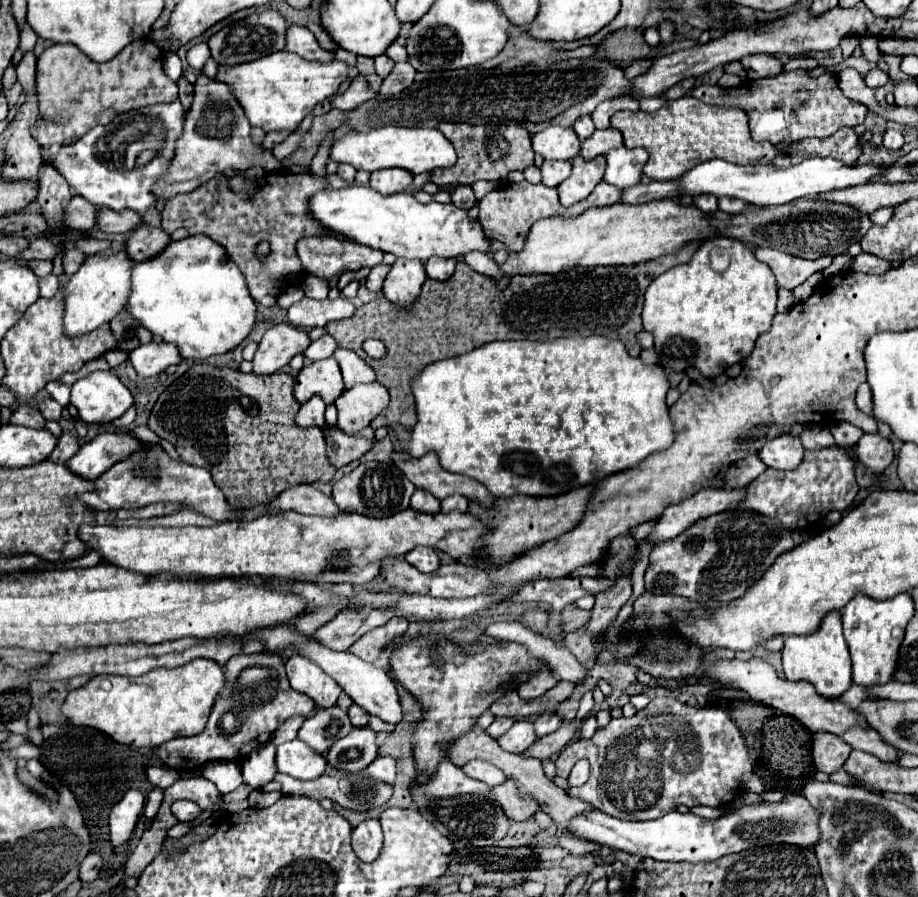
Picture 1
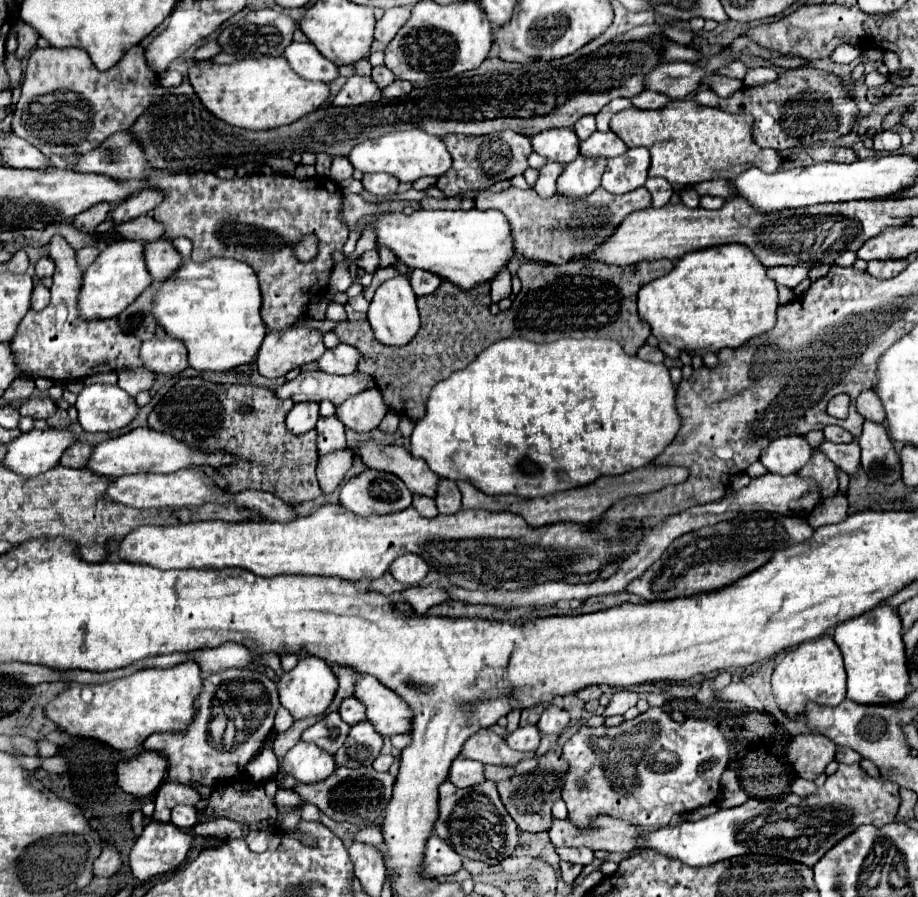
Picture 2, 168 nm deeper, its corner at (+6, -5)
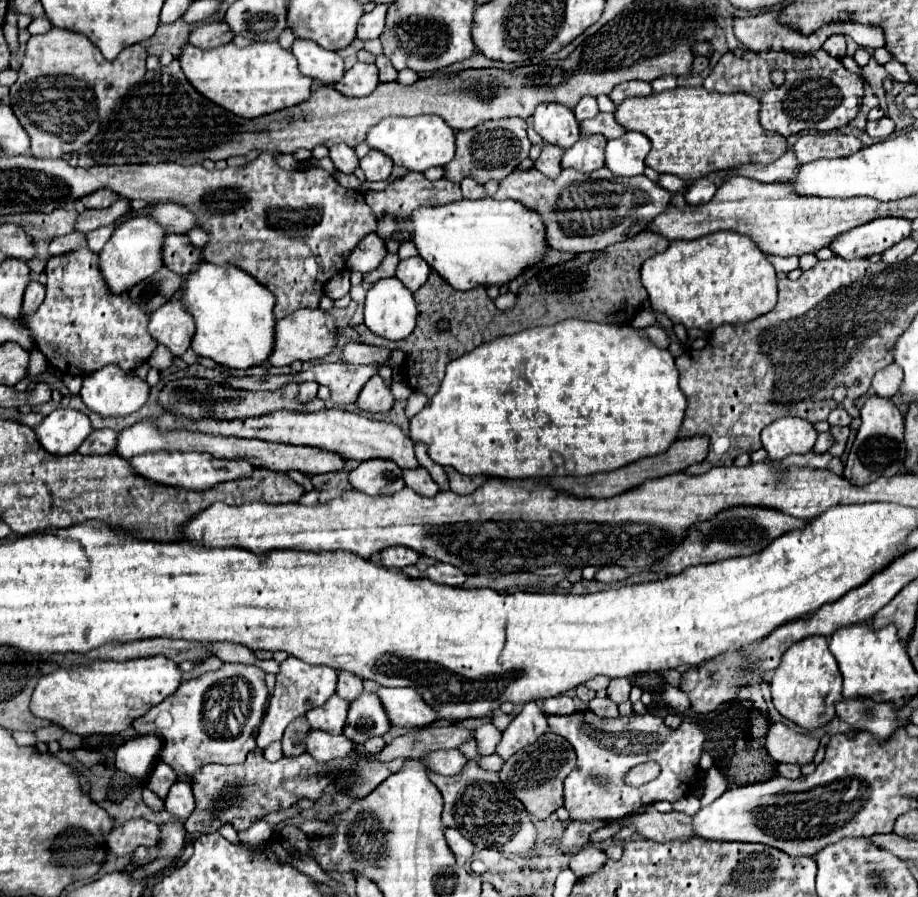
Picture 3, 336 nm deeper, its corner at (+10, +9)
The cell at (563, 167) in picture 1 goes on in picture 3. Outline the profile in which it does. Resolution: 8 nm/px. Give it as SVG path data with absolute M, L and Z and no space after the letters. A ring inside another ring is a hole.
M544 144L544 148L542 148L542 154L540 154L540 158L536 160L536 168L542 172L542 174L546 174L548 178L556 178L558 174L560 174L560 158L562 158L562 154L564 154L564 150L560 148L560 146L554 146L554 144Z

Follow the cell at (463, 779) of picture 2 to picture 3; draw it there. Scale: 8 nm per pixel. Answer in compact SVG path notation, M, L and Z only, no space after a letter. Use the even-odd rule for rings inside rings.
M436 750L424 758L428 758L428 770L442 776L454 776L466 764L466 756L460 750Z

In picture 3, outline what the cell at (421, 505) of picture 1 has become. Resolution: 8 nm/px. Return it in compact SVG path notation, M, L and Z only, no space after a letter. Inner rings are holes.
M422 466L412 468L412 470L404 470L404 482L408 488L412 488L414 492L418 492L422 496L434 496L440 490L436 486L436 482L432 480L432 476L428 474L428 470Z

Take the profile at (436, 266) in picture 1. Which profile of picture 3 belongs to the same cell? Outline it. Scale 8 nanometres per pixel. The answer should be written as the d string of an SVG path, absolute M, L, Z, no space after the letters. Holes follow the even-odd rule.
M420 256L400 260L396 268L396 278L400 278L400 282L408 286L410 292L416 292L426 282L428 274L430 274L430 266Z

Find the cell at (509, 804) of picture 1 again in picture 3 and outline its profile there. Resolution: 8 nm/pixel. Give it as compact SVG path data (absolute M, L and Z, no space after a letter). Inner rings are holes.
M546 732L542 738L538 738L536 744L530 744L522 750L518 750L514 756L510 756L502 770L500 780L504 786L510 788L510 792L526 806L526 810L536 818L548 818L552 812L556 812L560 806L564 806L564 778L572 772L576 766L576 752L572 750L570 742L566 738L560 738L554 732Z

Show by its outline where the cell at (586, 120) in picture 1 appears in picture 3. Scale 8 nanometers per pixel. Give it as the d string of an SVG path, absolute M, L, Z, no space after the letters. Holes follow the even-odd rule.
M584 96L584 98L578 102L578 106L574 108L574 114L576 114L576 120L578 120L578 122L596 116L596 114L598 114L596 98L592 98L592 96Z

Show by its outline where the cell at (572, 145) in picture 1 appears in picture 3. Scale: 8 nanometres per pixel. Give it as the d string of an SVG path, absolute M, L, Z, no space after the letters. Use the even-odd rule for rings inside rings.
M540 104L532 116L532 124L546 144L556 144L566 150L580 140L580 128L574 112L566 106Z

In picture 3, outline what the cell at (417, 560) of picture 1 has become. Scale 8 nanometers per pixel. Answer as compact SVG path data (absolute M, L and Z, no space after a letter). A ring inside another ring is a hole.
M390 546L390 548L384 548L380 552L382 556L382 564L388 566L388 568L404 568L404 566L410 566L410 564L416 564L420 554L412 548L406 548L406 546Z

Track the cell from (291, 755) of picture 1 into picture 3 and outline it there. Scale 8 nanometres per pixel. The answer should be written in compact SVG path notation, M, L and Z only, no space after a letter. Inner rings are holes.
M312 730L306 738L306 752L312 754L312 758L316 758L318 762L328 762L332 758L344 758L348 754L352 754L358 746L350 740L334 734L328 734L324 730Z

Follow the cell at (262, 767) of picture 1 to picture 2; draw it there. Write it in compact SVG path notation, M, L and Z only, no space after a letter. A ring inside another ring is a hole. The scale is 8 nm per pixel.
M270 748L260 750L260 752L248 762L246 774L248 774L252 780L256 780L256 782L266 782L266 780L276 778L276 774L278 774L278 758L276 758L274 750L270 750Z

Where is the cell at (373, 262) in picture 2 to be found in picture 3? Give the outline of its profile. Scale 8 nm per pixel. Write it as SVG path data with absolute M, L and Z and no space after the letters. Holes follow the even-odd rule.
M376 232L368 234L366 238L360 240L356 250L348 258L348 270L358 270L358 272L372 272L380 266L382 258L386 256L386 244L382 238L378 238Z

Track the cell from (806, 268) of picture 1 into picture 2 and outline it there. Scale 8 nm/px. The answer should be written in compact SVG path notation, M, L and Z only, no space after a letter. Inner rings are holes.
M776 266L776 268L768 268L768 276L778 286L796 288L804 278L808 278L808 268L806 266Z

